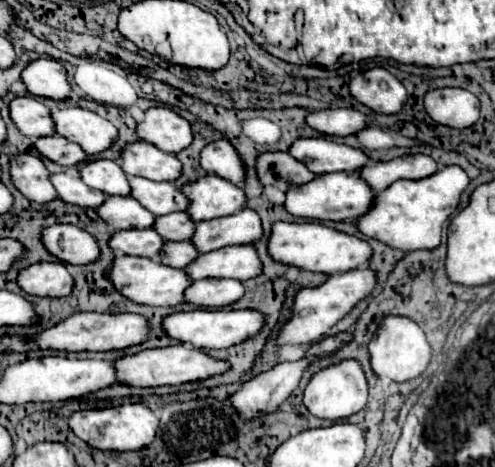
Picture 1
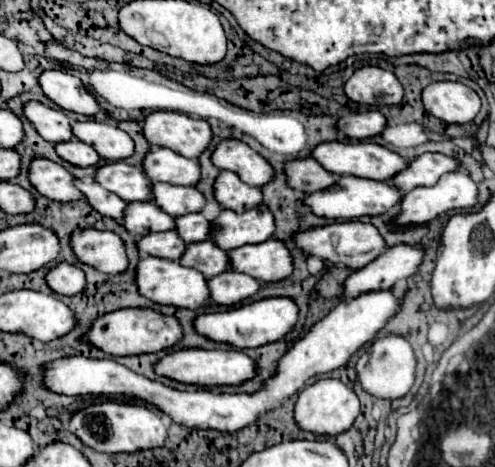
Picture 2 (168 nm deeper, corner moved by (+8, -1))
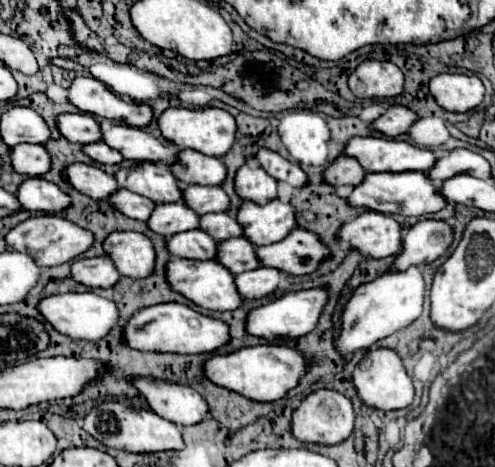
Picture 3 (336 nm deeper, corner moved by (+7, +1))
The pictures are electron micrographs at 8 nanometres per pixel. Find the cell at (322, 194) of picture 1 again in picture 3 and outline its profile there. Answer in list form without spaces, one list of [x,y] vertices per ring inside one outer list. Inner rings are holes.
[[[409,170],[409,172],[377,172],[369,174],[361,186],[353,190],[353,194],[347,198],[351,206],[365,206],[375,212],[385,214],[403,214],[403,216],[423,216],[439,212],[447,206],[445,196],[441,194],[441,184],[433,182],[425,172]]]

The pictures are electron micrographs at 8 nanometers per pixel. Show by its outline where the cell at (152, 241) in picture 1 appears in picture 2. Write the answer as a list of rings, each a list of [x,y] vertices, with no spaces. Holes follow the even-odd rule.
[[[168,230],[168,232],[144,234],[136,240],[136,246],[138,246],[138,252],[144,256],[148,254],[148,256],[156,256],[156,258],[178,260],[180,254],[184,252],[186,242],[182,242],[174,230]]]

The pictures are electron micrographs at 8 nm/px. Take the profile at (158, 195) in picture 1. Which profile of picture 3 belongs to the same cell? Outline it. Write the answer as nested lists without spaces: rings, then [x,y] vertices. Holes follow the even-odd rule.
[[[181,186],[185,190],[185,204],[197,210],[199,216],[209,212],[227,212],[231,206],[229,196],[221,186]]]

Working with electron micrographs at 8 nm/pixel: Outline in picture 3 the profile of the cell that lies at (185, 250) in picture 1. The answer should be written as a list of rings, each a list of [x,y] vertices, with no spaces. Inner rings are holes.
[[[245,236],[229,238],[229,242],[221,242],[221,262],[233,270],[233,274],[241,274],[247,270],[255,270],[261,266],[255,256],[255,246]]]

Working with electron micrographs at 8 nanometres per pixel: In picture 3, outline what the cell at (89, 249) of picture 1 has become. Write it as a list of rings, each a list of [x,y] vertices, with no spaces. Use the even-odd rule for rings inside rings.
[[[113,232],[103,244],[123,276],[147,278],[155,270],[153,242],[139,232]]]

